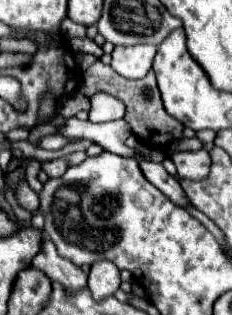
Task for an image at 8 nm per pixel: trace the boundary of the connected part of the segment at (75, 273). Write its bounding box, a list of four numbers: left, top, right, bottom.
[32,236,86,290]

